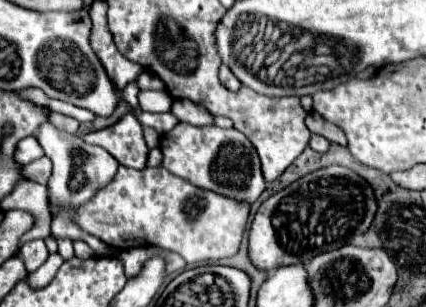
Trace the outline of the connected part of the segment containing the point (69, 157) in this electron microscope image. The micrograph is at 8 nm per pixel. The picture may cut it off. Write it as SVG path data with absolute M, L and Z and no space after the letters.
M43 123L39 127L37 139L39 139L41 147L45 149L45 155L53 161L53 173L49 177L49 189L55 193L55 195L49 195L49 203L55 205L55 213L53 213L53 221L51 221L51 235L55 239L57 237L67 237L71 241L81 239L81 241L89 243L89 247L95 251L97 257L101 257L101 255L107 257L109 245L103 243L101 239L97 239L95 235L83 231L75 223L75 213L83 203L87 203L99 189L103 189L115 177L115 173L119 169L117 159L113 159L113 155L109 155L105 149L85 143L77 135L55 129L51 123Z

